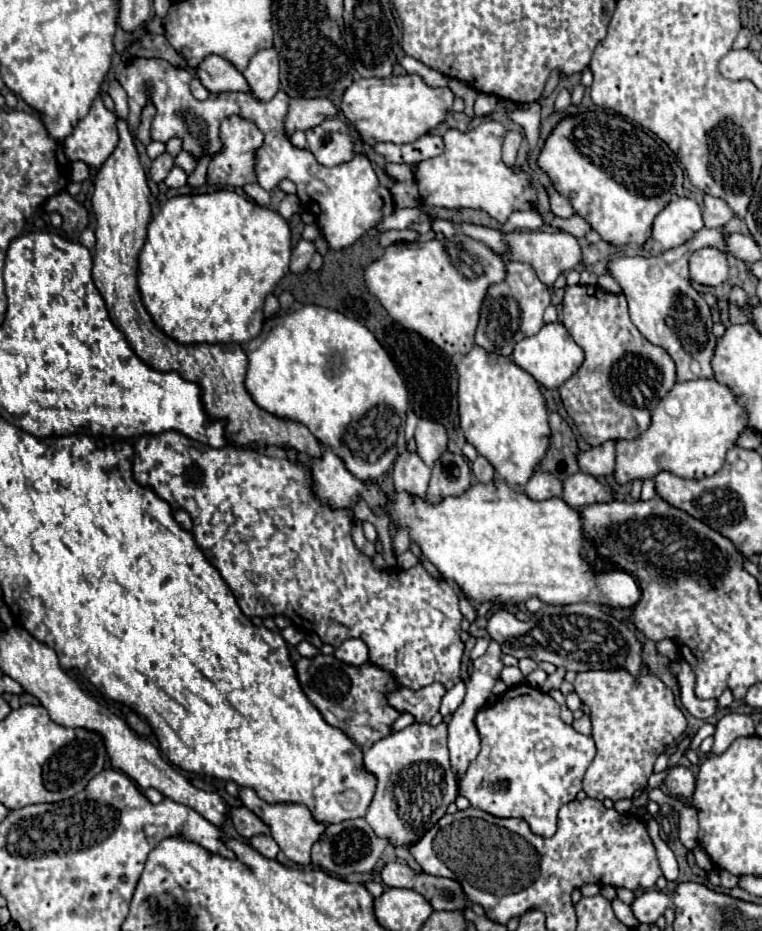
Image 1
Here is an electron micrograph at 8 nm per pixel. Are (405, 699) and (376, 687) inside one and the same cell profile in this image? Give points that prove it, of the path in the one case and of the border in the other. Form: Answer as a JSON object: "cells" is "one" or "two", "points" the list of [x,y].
{"cells":"two","points":[[398,687],[386,693],[385,698],[389,706],[392,706],[397,712],[402,714]]}

